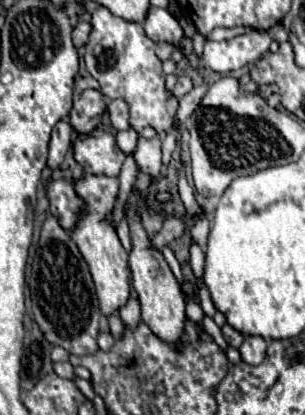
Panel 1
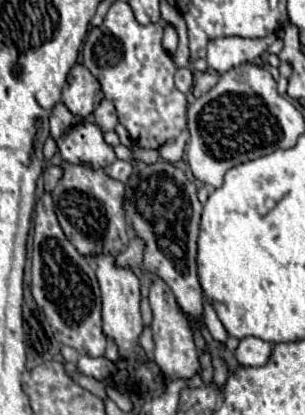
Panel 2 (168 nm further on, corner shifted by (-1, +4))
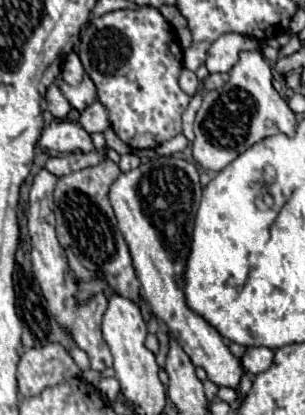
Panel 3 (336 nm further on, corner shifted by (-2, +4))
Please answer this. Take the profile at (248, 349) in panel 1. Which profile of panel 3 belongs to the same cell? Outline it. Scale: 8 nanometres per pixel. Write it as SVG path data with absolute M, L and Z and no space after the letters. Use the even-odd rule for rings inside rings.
M264 346L248 348L242 356L242 366L252 374L260 374L266 368L270 368L272 358L274 358L274 352L270 348L264 348Z

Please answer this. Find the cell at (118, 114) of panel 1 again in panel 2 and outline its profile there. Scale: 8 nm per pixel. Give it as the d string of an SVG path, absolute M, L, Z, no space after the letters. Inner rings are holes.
M103 100L97 110L95 110L95 118L97 118L97 124L103 132L109 132L117 126L117 110L113 108L113 102L111 100Z

